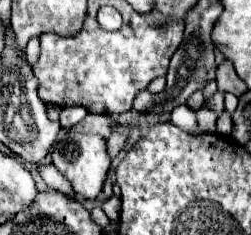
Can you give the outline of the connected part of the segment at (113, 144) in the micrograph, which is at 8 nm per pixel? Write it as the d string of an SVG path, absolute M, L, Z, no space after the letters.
M113 133L109 139L107 139L107 151L111 157L115 157L119 153L119 149L123 149L125 145L125 135L123 133Z

